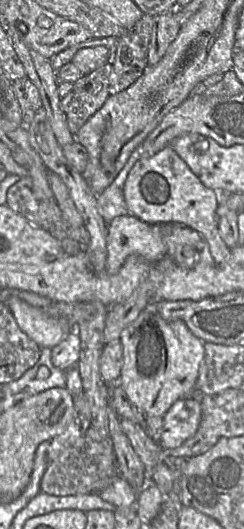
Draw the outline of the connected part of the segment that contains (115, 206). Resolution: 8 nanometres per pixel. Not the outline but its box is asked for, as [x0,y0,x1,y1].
[97,149,137,223]

